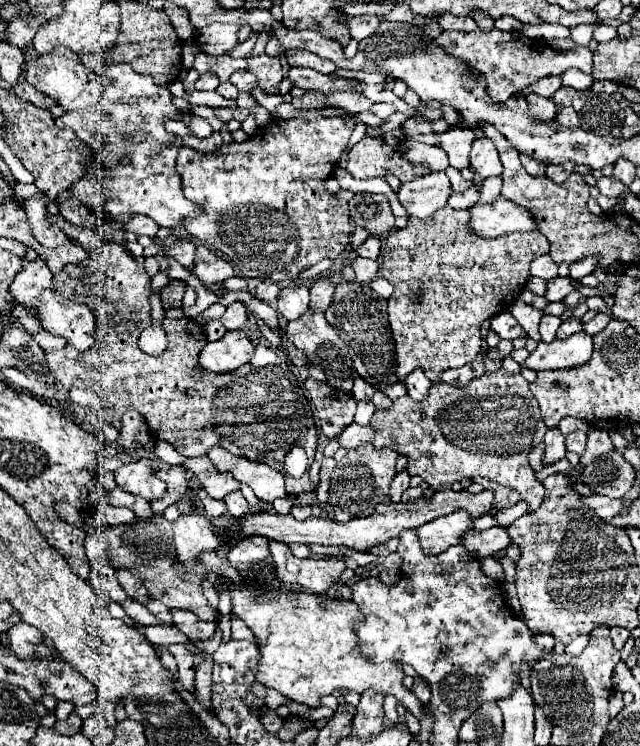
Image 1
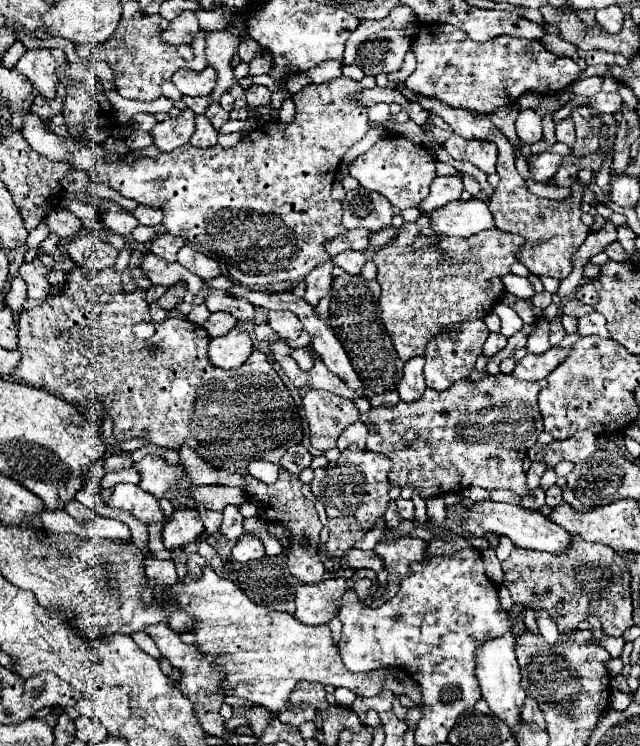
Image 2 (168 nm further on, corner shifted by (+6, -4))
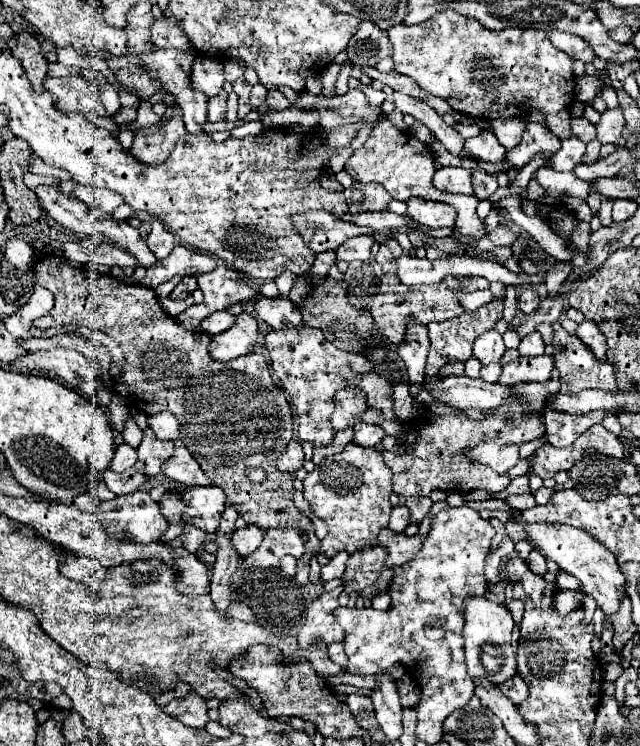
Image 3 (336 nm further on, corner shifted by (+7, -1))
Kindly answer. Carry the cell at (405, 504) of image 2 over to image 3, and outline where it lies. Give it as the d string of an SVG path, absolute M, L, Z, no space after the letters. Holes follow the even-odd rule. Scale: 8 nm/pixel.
M398 505L398 507L394 507L394 509L392 509L390 525L388 525L388 527L390 527L394 533L404 533L404 529L406 529L406 525L408 525L408 517L410 517L408 507Z

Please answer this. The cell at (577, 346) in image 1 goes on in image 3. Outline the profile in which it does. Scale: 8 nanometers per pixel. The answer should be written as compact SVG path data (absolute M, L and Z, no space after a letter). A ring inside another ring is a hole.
M548 355L520 357L502 367L502 375L498 383L518 385L518 383L530 383L530 381L548 381L552 369L554 369L554 361Z

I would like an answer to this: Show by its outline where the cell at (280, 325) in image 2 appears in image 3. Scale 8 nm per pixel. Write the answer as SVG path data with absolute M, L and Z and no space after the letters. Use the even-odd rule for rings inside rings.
M256 297L254 299L254 311L260 319L264 319L272 329L280 329L286 321L302 325L300 311L294 307L294 303L288 297Z

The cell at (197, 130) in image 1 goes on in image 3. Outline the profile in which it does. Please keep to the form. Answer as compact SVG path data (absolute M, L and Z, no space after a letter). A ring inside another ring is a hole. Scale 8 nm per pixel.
M182 111L166 121L164 125L152 125L152 127L142 127L136 131L134 143L132 143L132 155L146 163L146 165L158 165L168 159L168 155L174 151L176 141L186 133L184 121L182 121Z

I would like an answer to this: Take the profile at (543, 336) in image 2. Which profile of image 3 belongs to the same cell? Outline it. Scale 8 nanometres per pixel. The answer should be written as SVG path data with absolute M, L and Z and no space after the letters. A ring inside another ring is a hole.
M532 331L530 335L526 335L526 337L520 341L518 353L520 353L520 357L538 357L538 355L544 355L542 335L540 335L538 331Z

